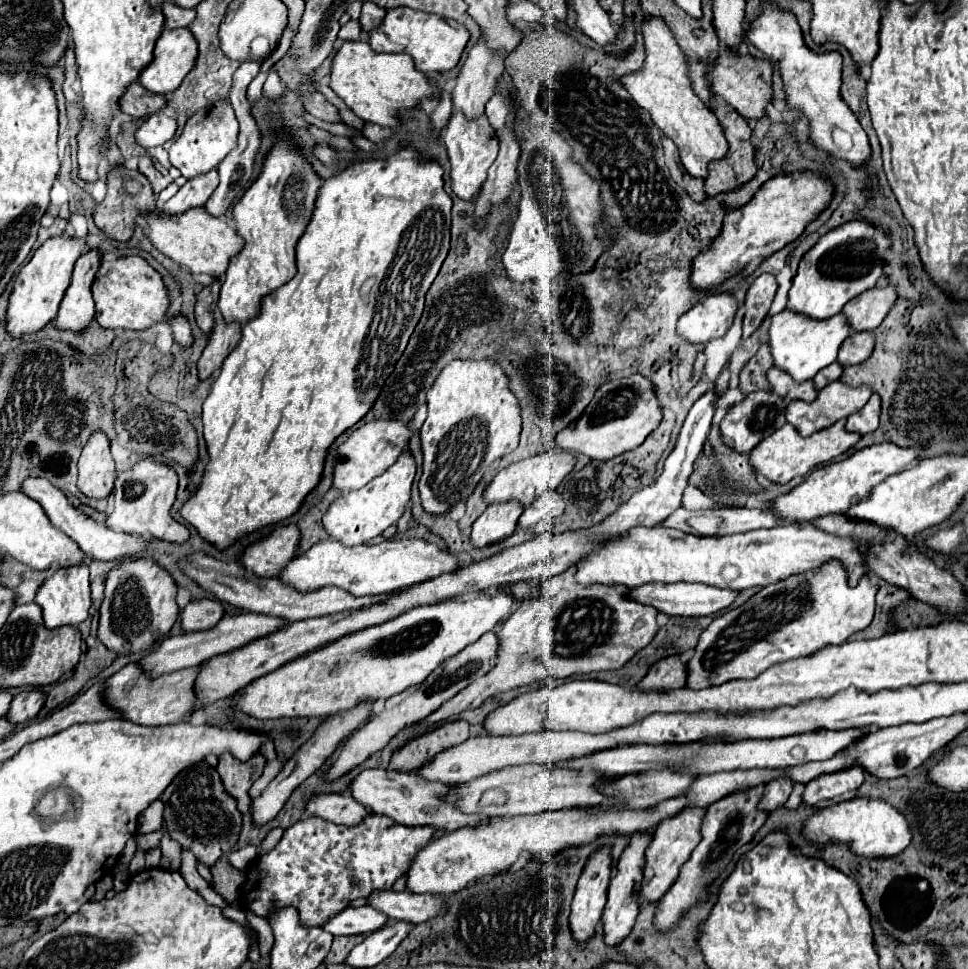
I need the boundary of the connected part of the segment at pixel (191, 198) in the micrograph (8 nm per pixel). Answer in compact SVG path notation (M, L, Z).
M209 171L207 175L199 175L195 179L189 179L175 197L171 197L167 203L161 205L159 215L181 215L189 211L191 207L203 207L209 199L211 191L215 191L215 185L219 183L217 171Z

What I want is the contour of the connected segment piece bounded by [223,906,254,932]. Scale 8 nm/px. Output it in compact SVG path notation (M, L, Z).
M228 906L223 909L223 915L225 915L225 917L244 925L250 929L250 932L253 932L254 930L250 927L244 912L244 909L238 907Z

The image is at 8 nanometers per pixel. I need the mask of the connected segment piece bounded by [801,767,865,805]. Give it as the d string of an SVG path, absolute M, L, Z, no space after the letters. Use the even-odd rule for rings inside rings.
M861 767L823 775L805 785L801 799L805 805L817 805L821 801L831 801L835 797L847 795L849 791L857 791L861 787L863 779L865 779L865 773Z

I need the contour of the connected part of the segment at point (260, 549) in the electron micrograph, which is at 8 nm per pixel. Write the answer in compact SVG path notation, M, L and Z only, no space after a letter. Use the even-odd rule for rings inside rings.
M297 525L279 527L263 541L249 545L241 555L241 561L251 573L277 579L279 571L283 571L283 565L287 565L295 557L299 541L301 535Z

